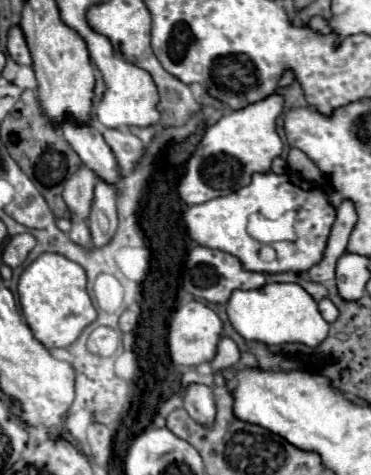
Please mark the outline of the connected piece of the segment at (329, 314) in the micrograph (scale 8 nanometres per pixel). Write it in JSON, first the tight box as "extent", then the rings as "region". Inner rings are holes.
{"extent":[318,298,338,322],"region":[[[322,298],[322,300],[318,302],[318,310],[320,310],[320,314],[322,314],[322,318],[324,318],[326,322],[332,322],[332,320],[338,316],[336,306],[334,306],[328,298]]]}

